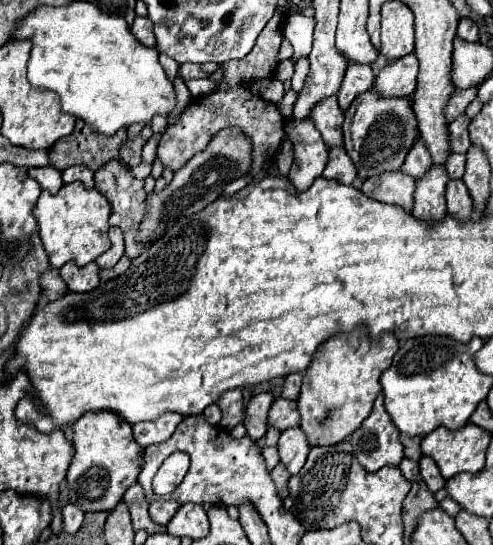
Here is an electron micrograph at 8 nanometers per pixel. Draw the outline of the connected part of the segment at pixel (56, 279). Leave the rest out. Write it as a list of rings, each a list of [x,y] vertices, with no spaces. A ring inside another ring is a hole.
[[[50,269],[48,273],[44,273],[44,277],[40,277],[40,285],[42,285],[42,293],[50,301],[54,301],[56,297],[60,297],[60,295],[64,295],[68,291],[66,285],[64,285],[64,281],[60,279],[58,271],[54,271],[54,269]]]

